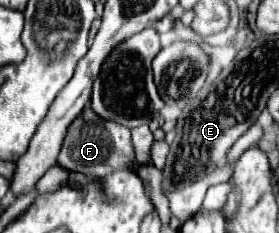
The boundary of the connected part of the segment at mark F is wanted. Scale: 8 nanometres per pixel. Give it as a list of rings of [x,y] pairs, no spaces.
[[[84,107],[82,113],[84,115],[78,115],[78,119],[74,119],[74,123],[70,123],[66,131],[66,137],[64,137],[60,155],[58,155],[58,165],[72,173],[84,173],[88,177],[104,177],[118,167],[132,165],[132,169],[136,169],[130,129],[122,127],[120,123],[94,115],[90,107]]]

